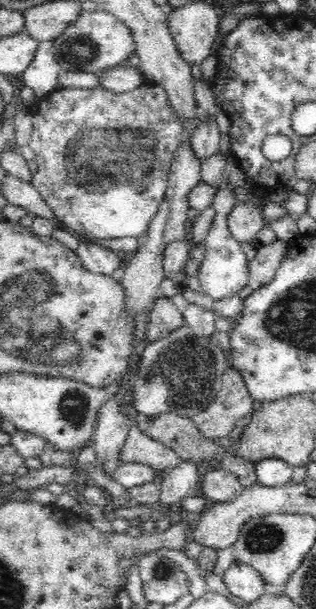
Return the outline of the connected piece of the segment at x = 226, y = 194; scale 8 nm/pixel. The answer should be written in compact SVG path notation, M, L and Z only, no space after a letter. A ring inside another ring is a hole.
M226 187L218 192L211 207L211 210L216 212L216 218L209 228L206 238L204 238L205 256L199 266L197 276L200 284L199 293L214 301L239 295L240 290L246 288L248 276L250 276L246 254L240 249L239 240L232 235L227 225L227 214L237 202L238 190Z

